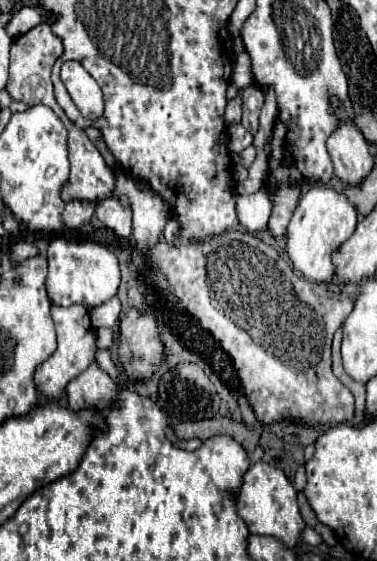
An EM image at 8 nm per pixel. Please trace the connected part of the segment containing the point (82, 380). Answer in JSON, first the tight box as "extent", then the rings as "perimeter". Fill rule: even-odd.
{"extent":[67,364,119,412],"perimeter":[[[91,364],[85,372],[81,372],[73,382],[69,382],[67,386],[67,404],[73,412],[79,412],[79,410],[105,410],[117,396],[119,388],[117,384],[109,378],[109,374],[105,374],[97,364]]]}

